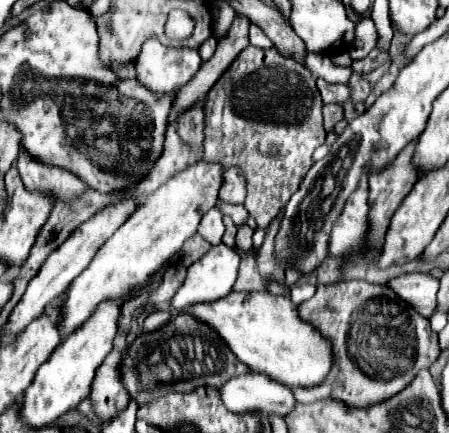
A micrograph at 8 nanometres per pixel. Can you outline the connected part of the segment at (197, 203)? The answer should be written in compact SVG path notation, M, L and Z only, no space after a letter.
M198 161L170 177L152 195L148 195L134 215L100 247L92 263L70 285L66 293L68 299L64 303L64 319L58 327L62 339L82 325L100 301L122 297L130 287L146 281L148 275L160 267L160 263L168 261L174 253L180 253L184 241L196 235L200 219L216 205L222 183L222 165Z

